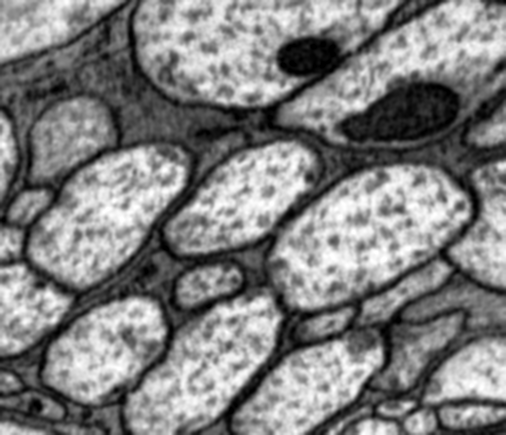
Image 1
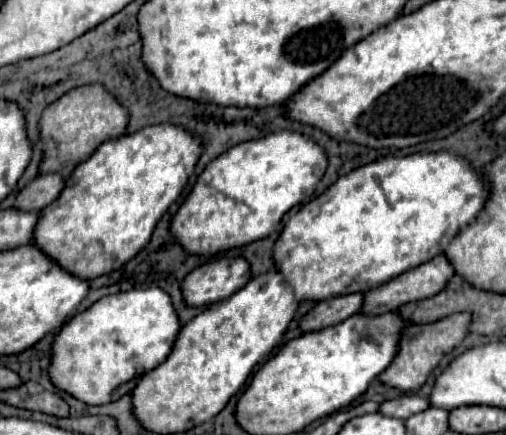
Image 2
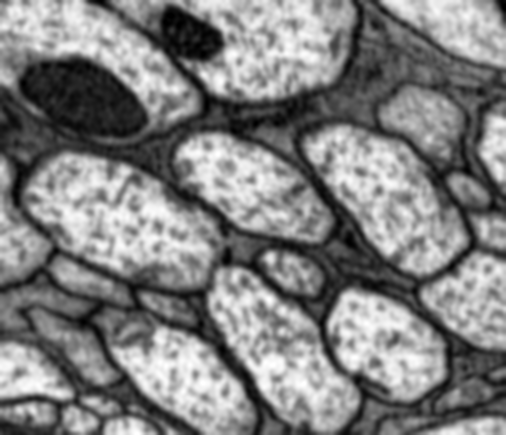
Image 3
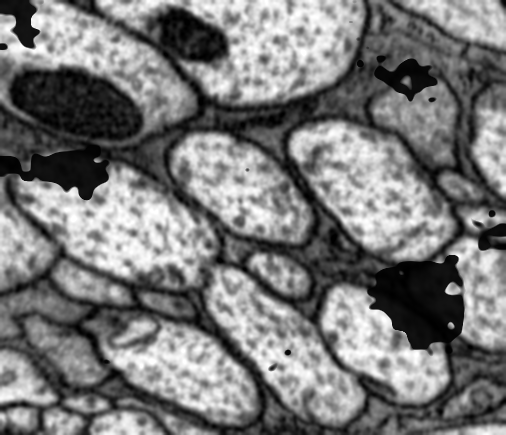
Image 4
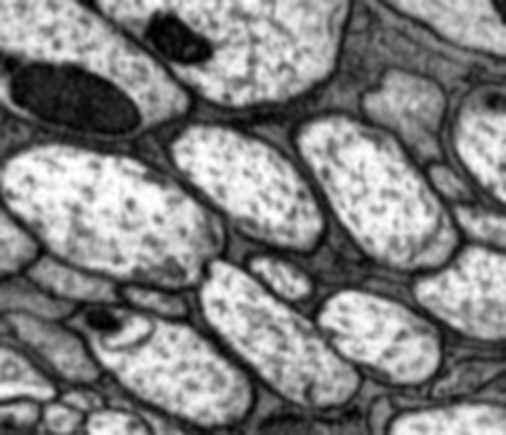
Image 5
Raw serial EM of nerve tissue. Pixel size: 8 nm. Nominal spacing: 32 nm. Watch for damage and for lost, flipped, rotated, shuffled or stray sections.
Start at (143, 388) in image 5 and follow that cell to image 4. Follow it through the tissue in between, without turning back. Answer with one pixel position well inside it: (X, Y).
(192, 368)

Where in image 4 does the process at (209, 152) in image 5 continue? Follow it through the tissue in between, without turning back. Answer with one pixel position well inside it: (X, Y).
(253, 197)

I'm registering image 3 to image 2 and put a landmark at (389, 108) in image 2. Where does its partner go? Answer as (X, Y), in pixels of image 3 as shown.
(118, 104)

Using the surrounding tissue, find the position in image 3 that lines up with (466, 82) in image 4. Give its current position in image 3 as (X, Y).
(467, 94)

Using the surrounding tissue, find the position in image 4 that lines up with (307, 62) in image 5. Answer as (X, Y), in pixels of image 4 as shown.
(319, 65)

